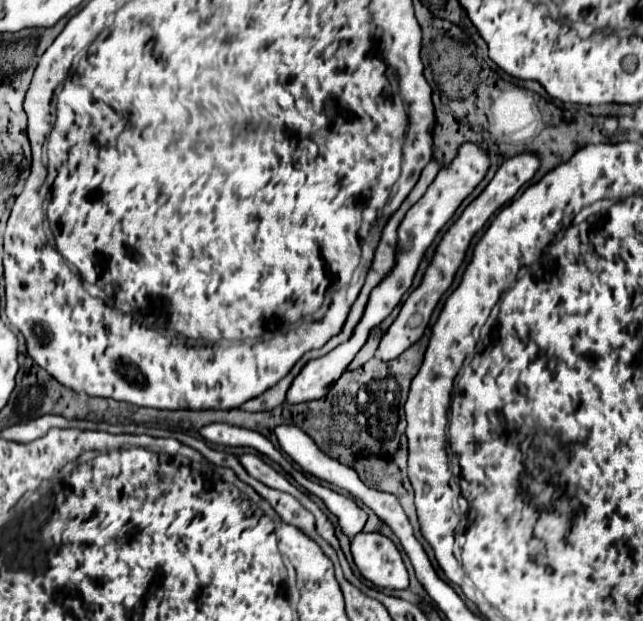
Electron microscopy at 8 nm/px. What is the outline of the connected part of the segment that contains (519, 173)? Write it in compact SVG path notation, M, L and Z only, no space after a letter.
M520 155L520 157L514 157L514 159L504 161L502 167L500 167L500 169L496 171L496 175L492 177L492 181L486 185L486 189L462 211L462 215L458 217L458 221L444 233L444 237L442 237L436 253L434 253L434 257L432 257L432 261L430 261L430 265L428 265L428 269L426 269L426 273L424 273L424 277L422 277L420 287L410 293L410 297L408 297L406 303L402 305L400 315L396 317L396 321L394 321L394 323L388 327L388 331L382 335L380 347L378 347L378 351L376 351L376 355L378 355L382 361L392 361L392 359L396 359L400 353L404 353L410 345L414 345L414 343L422 337L422 333L424 333L424 329L426 329L426 325L428 325L428 321L430 321L430 315L432 315L434 307L438 305L438 301L440 301L440 297L446 293L446 289L452 285L454 275L456 275L458 267L462 265L464 255L466 255L466 249L468 249L472 237L476 235L476 231L480 231L480 229L486 225L486 221L498 211L498 207L502 207L506 201L510 201L510 199L516 195L516 191L518 191L526 181L532 179L532 175L536 173L536 169L538 169L538 161L536 161L532 155Z

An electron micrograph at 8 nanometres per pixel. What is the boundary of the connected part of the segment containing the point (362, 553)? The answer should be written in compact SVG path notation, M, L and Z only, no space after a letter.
M364 533L352 537L352 557L364 579L378 587L406 589L408 571L396 545L382 533Z

